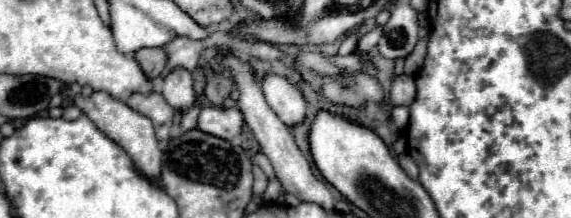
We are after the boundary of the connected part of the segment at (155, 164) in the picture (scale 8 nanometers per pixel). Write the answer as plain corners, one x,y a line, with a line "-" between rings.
101,91
93,93
89,99
77,95
75,105
99,127
99,131
103,135
107,135
109,139
113,139
119,147
123,147
127,151
127,155
133,159
139,173
143,173
147,179
159,179
163,151
159,149
153,123
145,115
139,115
137,111
131,111
131,107
127,107
123,101
113,99
111,95
101,93

